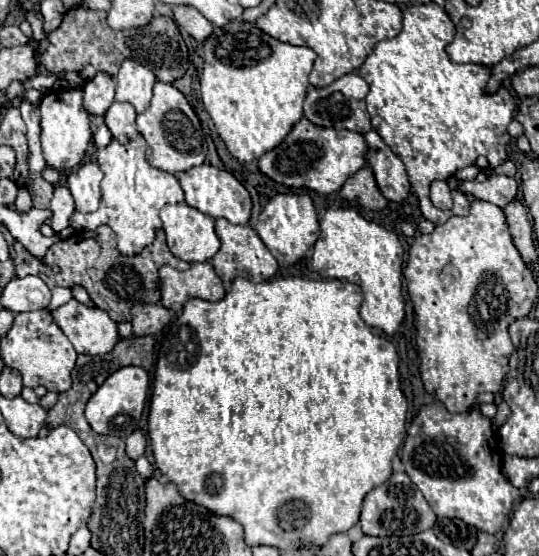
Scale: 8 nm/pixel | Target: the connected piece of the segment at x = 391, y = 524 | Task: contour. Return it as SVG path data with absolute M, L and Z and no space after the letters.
M396 472L390 476L388 482L374 488L362 504L360 526L362 532L368 536L408 536L418 534L432 528L436 522L436 514L424 500L422 492L412 484L406 472Z

